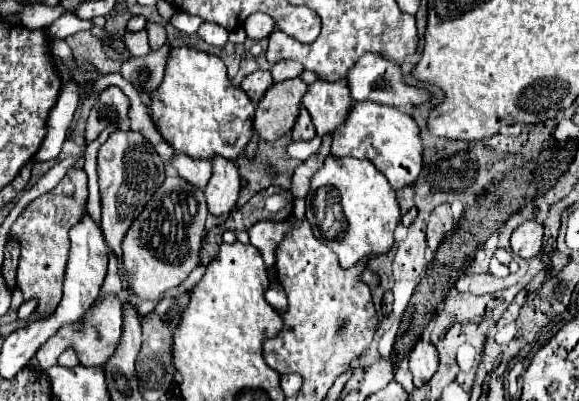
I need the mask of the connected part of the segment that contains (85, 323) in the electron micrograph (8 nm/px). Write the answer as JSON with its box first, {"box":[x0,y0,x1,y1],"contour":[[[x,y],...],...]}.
{"box":[37,294,123,370],"contour":[[[107,294],[103,300],[93,302],[93,306],[83,314],[83,320],[79,320],[79,324],[65,324],[63,328],[59,328],[59,332],[55,332],[55,336],[51,336],[39,350],[37,350],[37,360],[41,364],[43,370],[47,370],[49,366],[57,364],[57,358],[61,356],[61,352],[65,352],[67,348],[73,348],[79,356],[79,362],[83,366],[103,366],[109,356],[115,352],[119,338],[121,338],[121,328],[123,328],[123,318],[121,318],[121,300],[117,294]]]}

